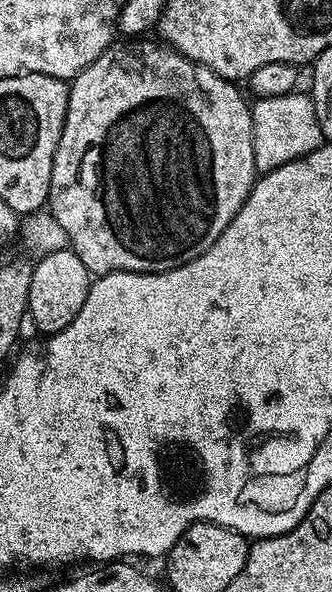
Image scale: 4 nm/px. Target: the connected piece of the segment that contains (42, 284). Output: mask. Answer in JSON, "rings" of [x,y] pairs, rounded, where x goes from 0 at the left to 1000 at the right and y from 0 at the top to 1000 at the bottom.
{"rings":[[[208,417],[133,429],[114,441],[123,443],[99,448],[81,529],[96,535],[102,557],[114,564],[157,566],[190,559],[190,552],[238,532],[238,519],[250,519],[268,497],[274,463],[262,451],[250,451],[238,431]]]}

